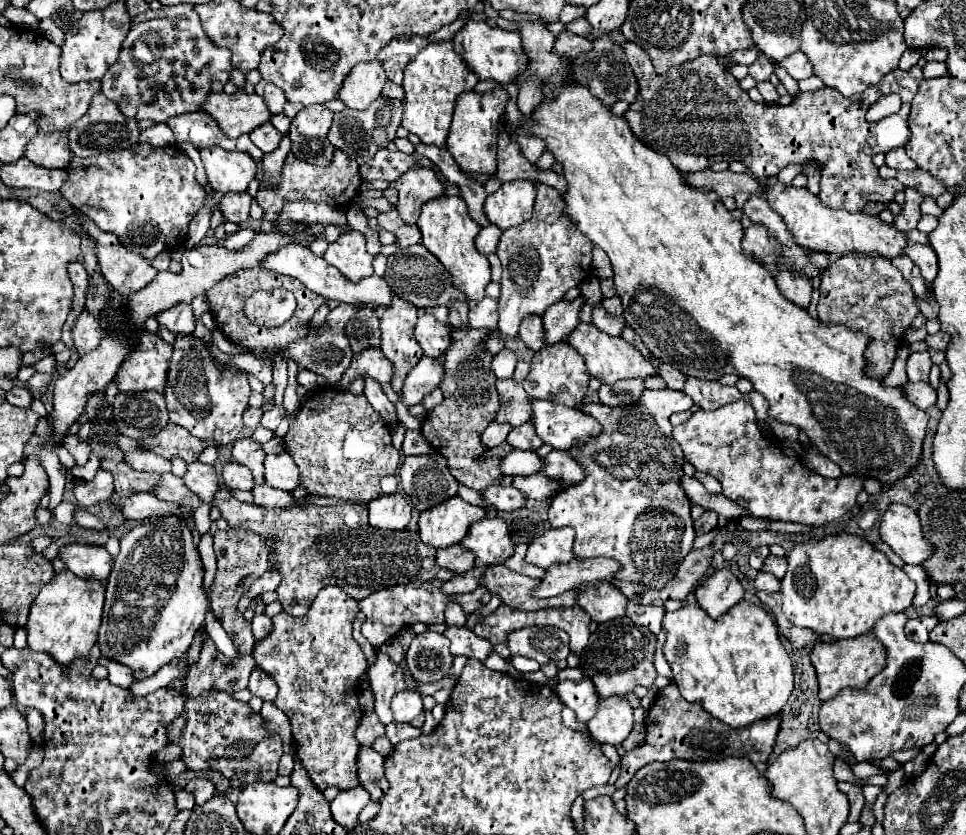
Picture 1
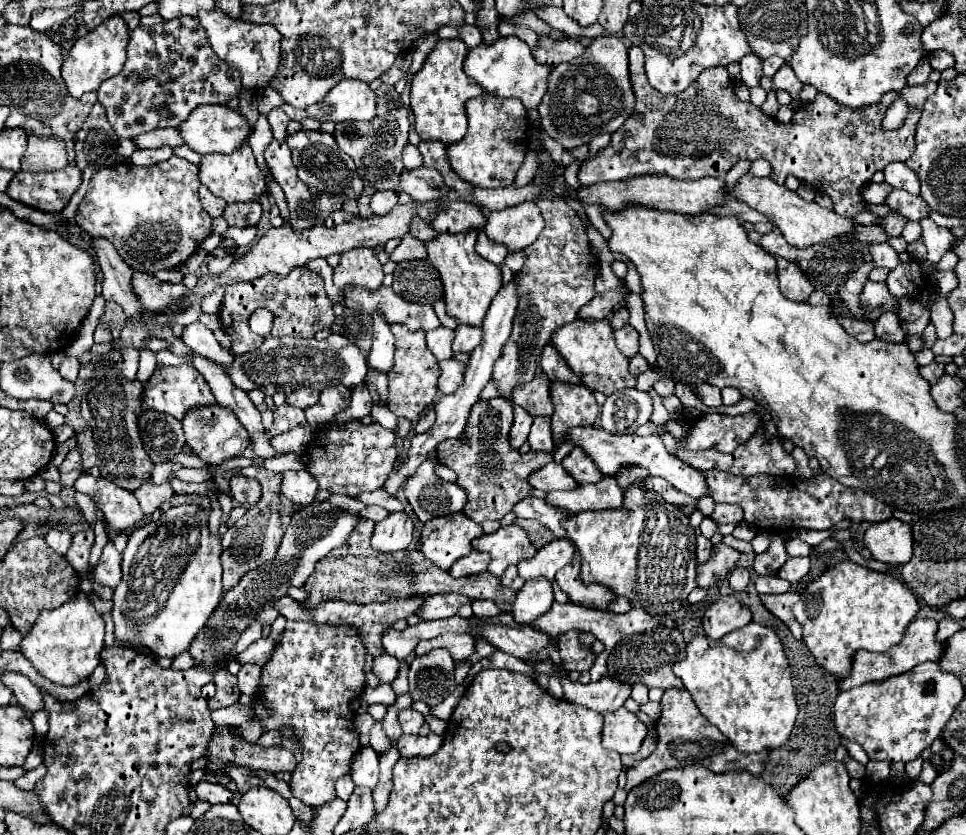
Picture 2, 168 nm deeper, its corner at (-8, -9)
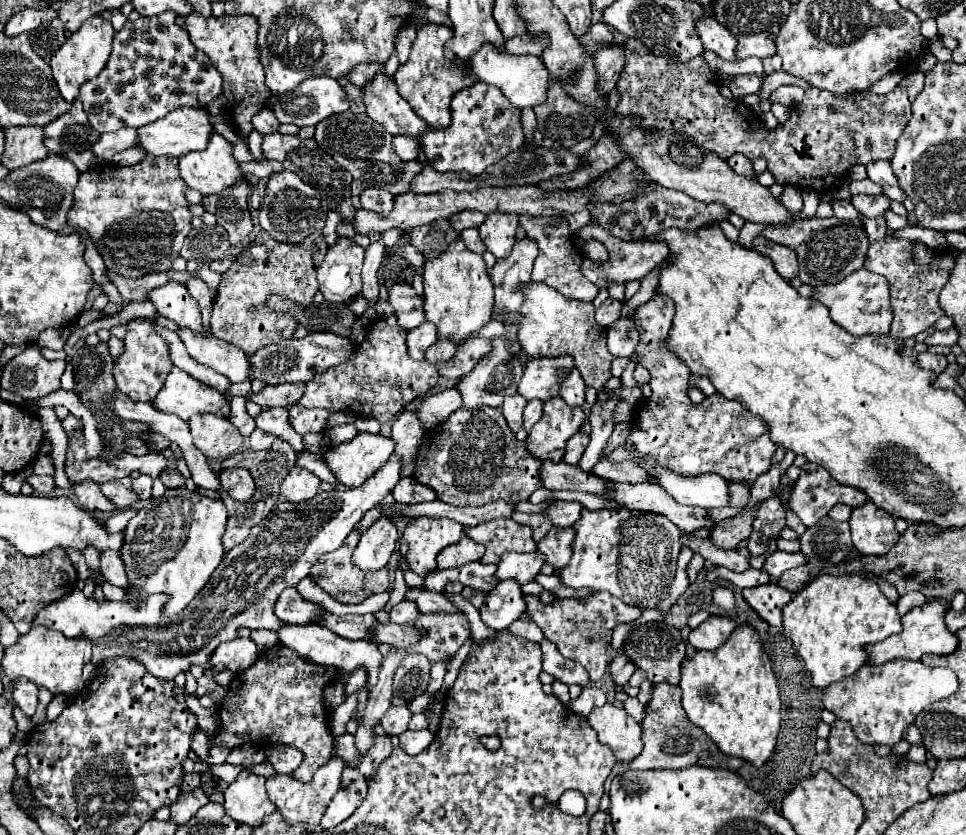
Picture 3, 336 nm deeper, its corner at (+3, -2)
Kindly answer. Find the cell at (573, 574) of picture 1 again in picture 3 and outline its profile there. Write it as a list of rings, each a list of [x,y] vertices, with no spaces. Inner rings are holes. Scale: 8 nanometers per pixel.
[[[517,580],[499,582],[481,606],[481,620],[493,630],[505,630],[525,614],[525,596]]]

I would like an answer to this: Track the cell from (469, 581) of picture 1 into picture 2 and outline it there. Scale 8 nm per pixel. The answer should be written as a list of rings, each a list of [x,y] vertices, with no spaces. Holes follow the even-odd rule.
[[[432,595],[426,597],[424,605],[420,607],[420,613],[416,613],[416,617],[420,617],[420,621],[434,621],[434,619],[446,619],[458,613],[458,607],[462,607],[464,603],[468,603],[468,597],[462,595]]]

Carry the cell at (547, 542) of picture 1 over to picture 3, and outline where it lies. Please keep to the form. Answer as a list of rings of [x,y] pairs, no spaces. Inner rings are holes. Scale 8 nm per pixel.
[[[505,552],[495,576],[499,580],[507,580],[507,578],[517,578],[521,584],[535,580],[535,576],[541,572],[541,566],[545,564],[545,558],[541,552]]]

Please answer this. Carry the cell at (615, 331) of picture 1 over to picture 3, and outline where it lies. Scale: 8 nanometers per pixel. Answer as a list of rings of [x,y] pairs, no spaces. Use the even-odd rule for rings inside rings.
[[[619,318],[607,330],[607,348],[613,356],[631,356],[639,344],[639,330],[631,318]]]

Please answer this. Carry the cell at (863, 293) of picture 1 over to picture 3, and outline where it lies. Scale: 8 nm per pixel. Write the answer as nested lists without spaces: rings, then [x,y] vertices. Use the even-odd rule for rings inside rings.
[[[883,216],[881,218],[867,218],[865,220],[865,232],[867,232],[867,238],[871,244],[885,240],[885,236],[887,236],[885,218]]]

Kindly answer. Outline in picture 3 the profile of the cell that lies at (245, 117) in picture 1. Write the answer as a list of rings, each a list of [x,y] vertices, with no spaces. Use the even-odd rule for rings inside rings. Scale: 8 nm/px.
[[[181,106],[173,110],[173,114],[167,114],[165,118],[151,122],[147,126],[141,126],[137,130],[139,134],[139,146],[147,150],[151,156],[185,156],[193,150],[205,150],[207,142],[213,134],[213,124],[209,120],[209,110],[207,108],[193,108],[193,106]]]

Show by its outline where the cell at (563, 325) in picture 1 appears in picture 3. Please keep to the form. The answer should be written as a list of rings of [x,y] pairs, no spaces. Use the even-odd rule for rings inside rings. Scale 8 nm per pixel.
[[[591,222],[583,228],[577,230],[581,240],[599,240],[607,246],[609,250],[609,260],[603,266],[597,266],[593,260],[585,258],[581,264],[581,272],[583,276],[589,276],[589,280],[597,286],[607,290],[609,284],[627,284],[631,280],[641,280],[643,276],[647,276],[657,264],[661,264],[667,258],[667,246],[665,242],[649,242],[649,240],[635,240],[635,242],[625,242],[619,238],[613,238],[613,234],[609,234],[605,228],[601,228],[599,224]]]

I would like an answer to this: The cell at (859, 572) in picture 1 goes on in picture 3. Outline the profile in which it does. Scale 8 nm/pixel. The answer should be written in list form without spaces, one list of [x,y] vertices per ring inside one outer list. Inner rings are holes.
[[[823,574],[809,582],[783,608],[783,632],[793,642],[797,654],[805,660],[813,684],[825,688],[851,676],[865,664],[865,644],[875,644],[901,632],[901,616],[897,606],[883,596],[873,580],[859,574]]]

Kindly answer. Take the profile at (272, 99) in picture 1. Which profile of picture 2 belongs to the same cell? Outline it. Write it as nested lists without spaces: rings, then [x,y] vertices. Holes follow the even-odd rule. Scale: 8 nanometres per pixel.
[[[280,107],[274,109],[274,111],[268,115],[268,123],[270,123],[270,127],[272,127],[274,139],[284,141],[284,139],[286,139],[286,125],[290,123],[290,119],[286,117],[286,113],[284,113]]]

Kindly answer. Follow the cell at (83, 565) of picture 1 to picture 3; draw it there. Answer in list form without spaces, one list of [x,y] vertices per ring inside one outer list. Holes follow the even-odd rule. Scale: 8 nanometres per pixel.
[[[103,550],[101,552],[101,572],[103,572],[105,580],[111,582],[113,586],[127,588],[125,566],[123,566],[121,556],[117,552],[113,552],[113,550]]]

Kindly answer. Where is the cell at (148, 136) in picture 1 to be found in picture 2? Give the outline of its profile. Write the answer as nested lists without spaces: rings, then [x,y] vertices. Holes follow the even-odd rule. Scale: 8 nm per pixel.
[[[170,147],[144,149],[144,151],[134,151],[130,155],[130,163],[134,163],[134,165],[154,165],[154,163],[162,163],[162,161],[170,159],[172,155],[174,155],[174,151]]]

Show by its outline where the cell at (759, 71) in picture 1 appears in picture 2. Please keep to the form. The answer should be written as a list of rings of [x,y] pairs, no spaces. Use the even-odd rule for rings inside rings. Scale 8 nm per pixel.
[[[748,53],[740,59],[740,79],[744,85],[758,85],[762,77],[762,59],[756,57],[754,53]]]

